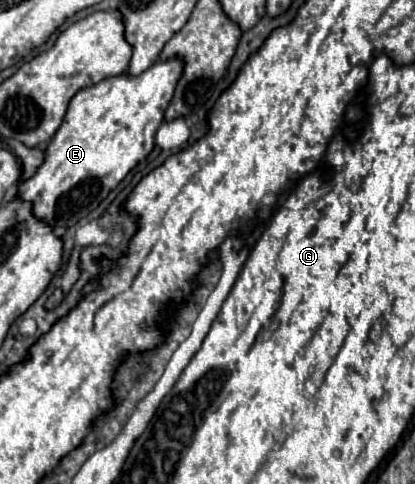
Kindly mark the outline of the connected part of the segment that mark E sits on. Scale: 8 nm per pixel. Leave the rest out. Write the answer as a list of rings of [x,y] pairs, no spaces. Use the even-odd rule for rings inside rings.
[[[172,56],[168,60],[154,62],[148,70],[138,76],[128,72],[120,76],[104,78],[102,82],[82,88],[68,106],[66,118],[52,142],[46,148],[46,160],[38,168],[38,172],[24,182],[18,182],[18,194],[22,200],[30,200],[34,204],[34,214],[44,222],[56,228],[56,234],[64,234],[70,226],[74,226],[80,218],[88,216],[108,194],[126,178],[126,174],[148,158],[154,150],[154,134],[158,126],[164,122],[164,112],[174,96],[176,84],[184,72],[184,60],[180,56]]]

